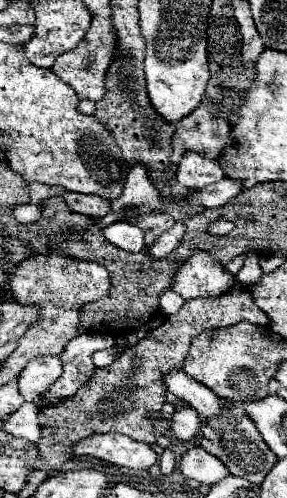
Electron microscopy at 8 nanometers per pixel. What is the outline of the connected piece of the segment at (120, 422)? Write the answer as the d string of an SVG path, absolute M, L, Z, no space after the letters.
M236 287L234 291L228 291L220 297L198 297L186 301L178 313L166 317L162 325L152 329L134 347L124 349L124 353L110 367L96 369L94 377L86 385L82 385L82 389L78 389L74 397L54 407L42 409L38 413L38 425L42 437L36 443L36 449L38 457L42 459L42 469L62 471L64 463L74 459L72 447L80 439L90 437L94 433L122 433L146 445L156 443L152 423L144 415L150 411L158 415L162 405L166 403L164 399L166 369L182 367L192 339L198 337L202 331L230 327L240 321L248 321L254 325L270 323L268 315L254 305L252 295L246 287Z

